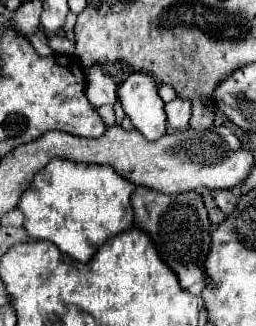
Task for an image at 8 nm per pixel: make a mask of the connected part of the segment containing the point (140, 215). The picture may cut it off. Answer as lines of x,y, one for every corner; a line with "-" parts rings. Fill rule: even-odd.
137,186
131,196
131,204
135,210
135,226
143,228
151,236
161,258
177,274
179,284
183,288
203,284
205,276
203,276
201,264
203,264
205,252
209,252
209,234
211,234
213,226
209,224
207,210
203,206
201,196
197,192
169,196
169,194
163,194
163,192
145,188
145,186
-
175,208
185,210
185,216
165,216
167,212
173,212

